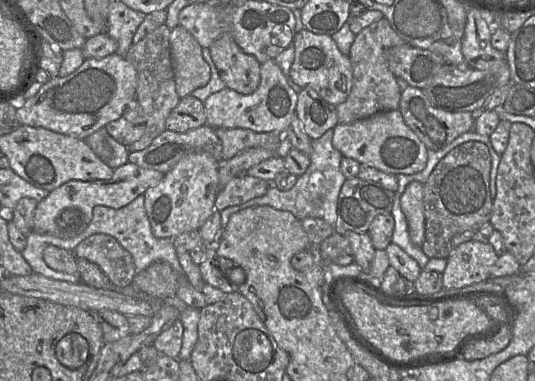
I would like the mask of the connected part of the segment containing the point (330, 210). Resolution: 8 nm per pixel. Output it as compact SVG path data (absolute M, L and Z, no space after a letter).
M333 129L327 130L320 138L312 141L310 166L298 177L296 184L288 191L280 191L273 184L265 195L249 200L237 206L230 206L222 211L221 228L224 228L229 217L241 210L254 206L270 206L278 210L289 211L299 220L305 218L320 218L334 226L337 220L337 201L341 187L347 179L341 171L340 163L343 155L332 144Z

